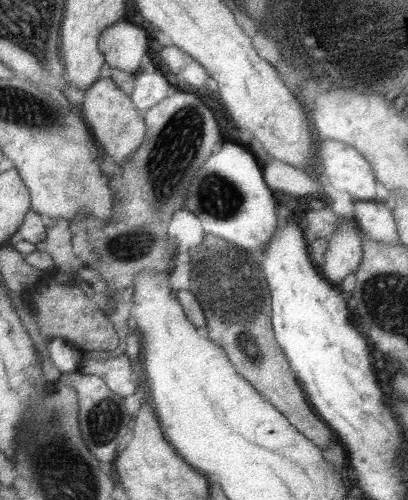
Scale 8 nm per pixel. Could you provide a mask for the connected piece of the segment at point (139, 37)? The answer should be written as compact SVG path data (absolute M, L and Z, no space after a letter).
M122 19L102 31L98 39L98 49L110 69L138 73L148 51L148 37L144 29Z

